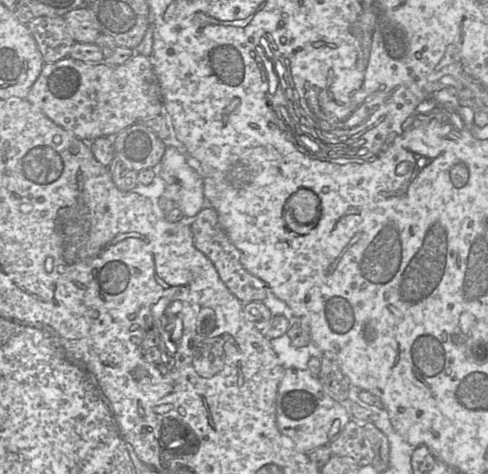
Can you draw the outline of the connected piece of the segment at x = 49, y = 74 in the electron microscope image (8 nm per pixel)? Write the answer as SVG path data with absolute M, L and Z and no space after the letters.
M136 54L122 65L110 65L104 60L83 62L67 56L54 63L44 63L26 99L50 120L84 142L98 137L114 137L123 129L163 113L161 89L150 57Z

